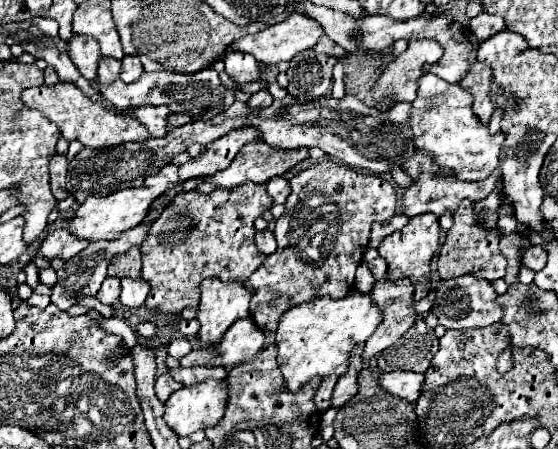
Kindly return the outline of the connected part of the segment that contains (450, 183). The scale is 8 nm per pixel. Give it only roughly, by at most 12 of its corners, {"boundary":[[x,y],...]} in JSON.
{"boundary":[[501,170],[481,182],[421,172],[403,188],[409,218],[455,212],[501,186]]}

